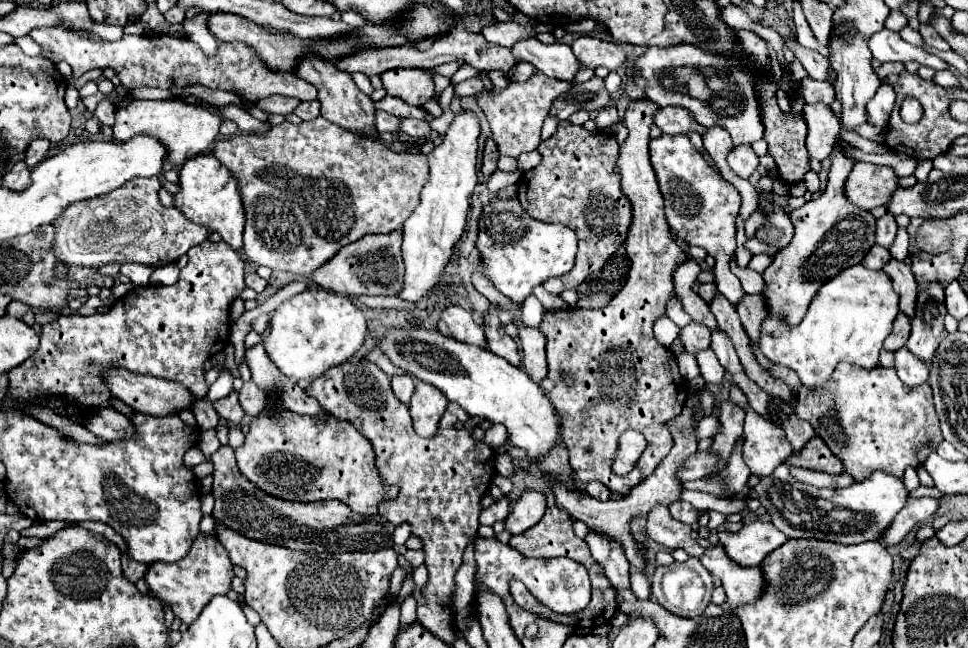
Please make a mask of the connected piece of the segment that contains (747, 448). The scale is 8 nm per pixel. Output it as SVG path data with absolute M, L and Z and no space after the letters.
M733 386L729 392L731 400L745 404L747 418L745 418L745 444L743 444L743 460L751 468L751 474L769 476L777 464L785 462L793 448L789 440L785 440L785 432L777 428L773 422L761 418L747 406L743 392Z

